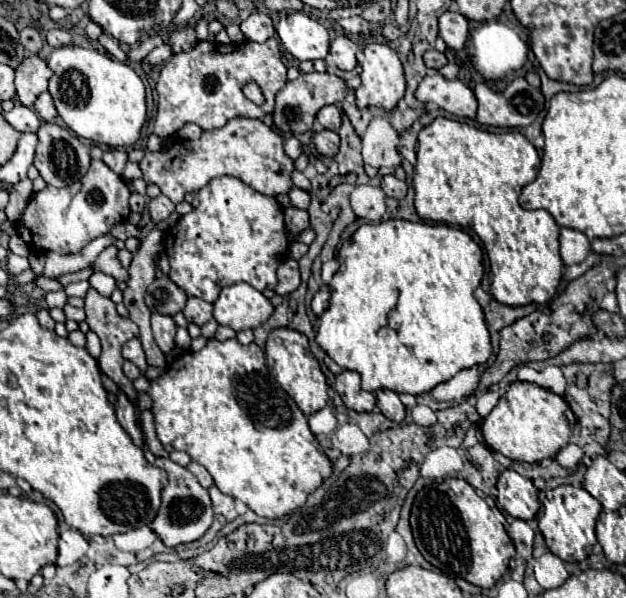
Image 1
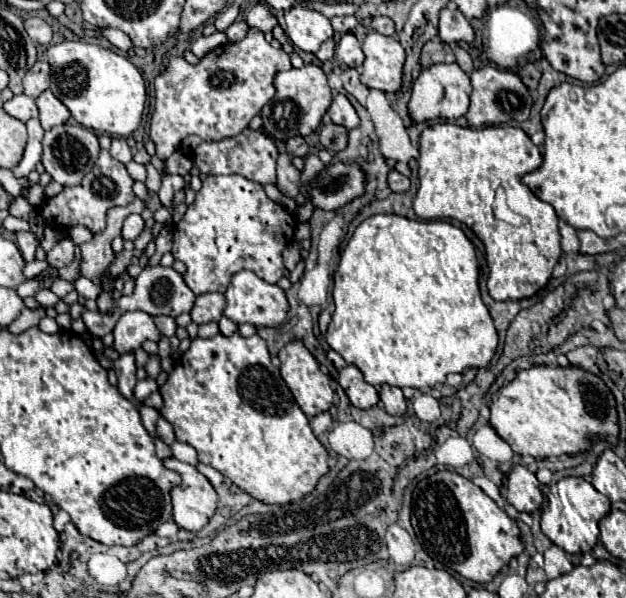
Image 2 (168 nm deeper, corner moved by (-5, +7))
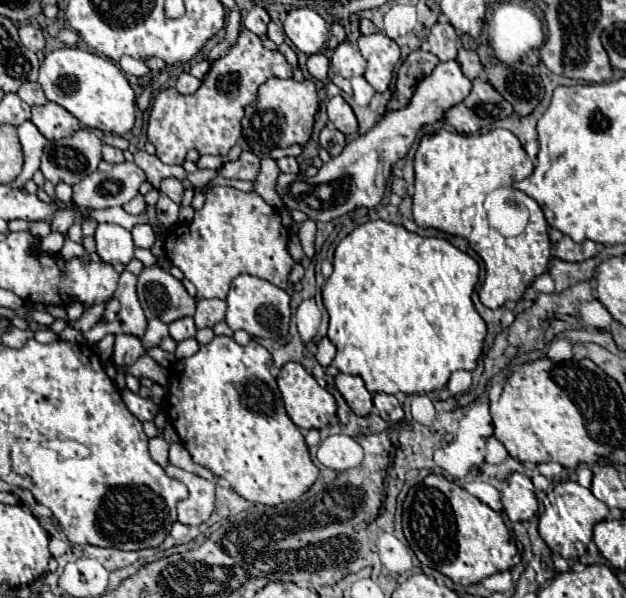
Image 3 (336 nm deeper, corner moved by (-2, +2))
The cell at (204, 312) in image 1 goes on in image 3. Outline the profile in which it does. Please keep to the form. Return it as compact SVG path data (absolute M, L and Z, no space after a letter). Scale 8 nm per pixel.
M198 299L196 303L196 327L214 327L218 321L224 319L226 301L222 299Z

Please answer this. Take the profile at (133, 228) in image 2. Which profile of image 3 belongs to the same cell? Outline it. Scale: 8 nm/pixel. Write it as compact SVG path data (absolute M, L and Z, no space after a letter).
M148 223L134 225L134 229L132 229L132 237L134 237L134 245L138 245L138 247L146 247L146 249L150 249L150 245L154 245L154 241L156 241L154 231L152 231L152 225L148 225Z

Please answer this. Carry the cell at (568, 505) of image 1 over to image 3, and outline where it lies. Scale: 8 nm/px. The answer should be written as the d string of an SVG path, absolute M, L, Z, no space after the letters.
M566 481L558 483L552 493L544 499L544 513L540 515L538 531L544 543L552 549L552 553L562 555L564 559L576 559L584 554L588 543L592 541L592 529L598 521L604 521L610 515L610 509L592 495L590 489L580 483Z

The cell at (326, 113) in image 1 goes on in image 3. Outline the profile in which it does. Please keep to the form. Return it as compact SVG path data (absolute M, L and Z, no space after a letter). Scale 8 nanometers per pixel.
M338 95L338 97L332 97L328 101L328 119L336 125L338 131L342 131L344 135L352 135L358 131L358 121L356 121L356 115L354 111L350 109L350 105Z

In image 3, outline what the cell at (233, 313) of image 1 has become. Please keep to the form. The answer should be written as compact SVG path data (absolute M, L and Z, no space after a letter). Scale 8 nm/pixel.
M238 275L230 285L226 303L228 303L226 323L232 331L244 329L252 337L270 337L270 339L278 339L288 333L290 295L264 279L258 279L254 275Z

